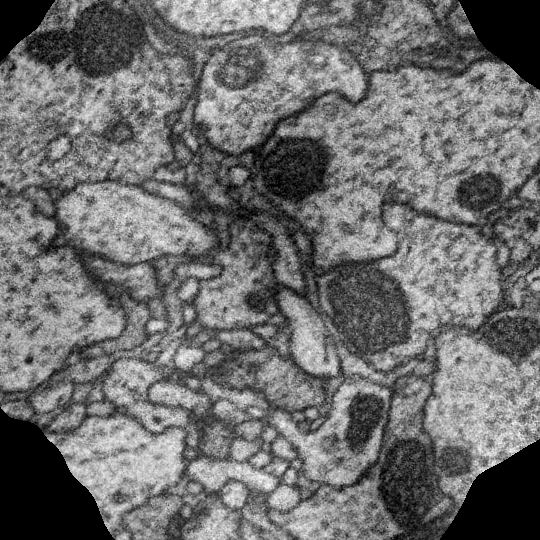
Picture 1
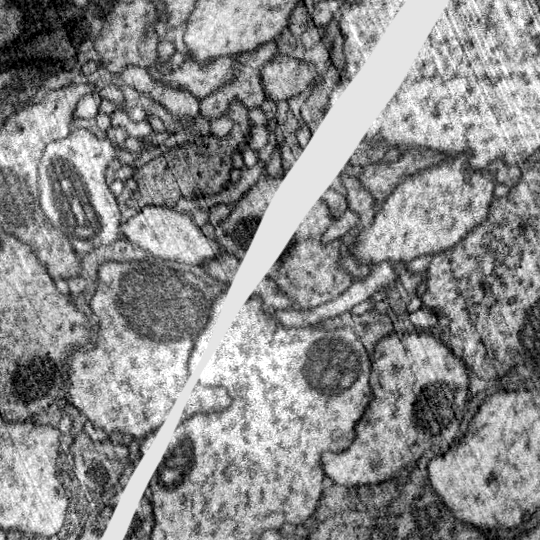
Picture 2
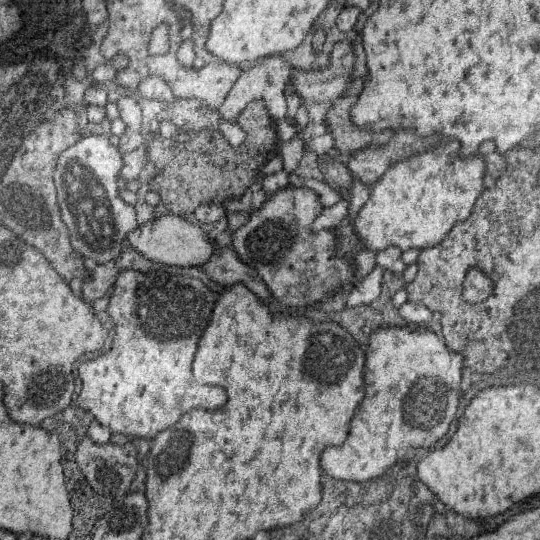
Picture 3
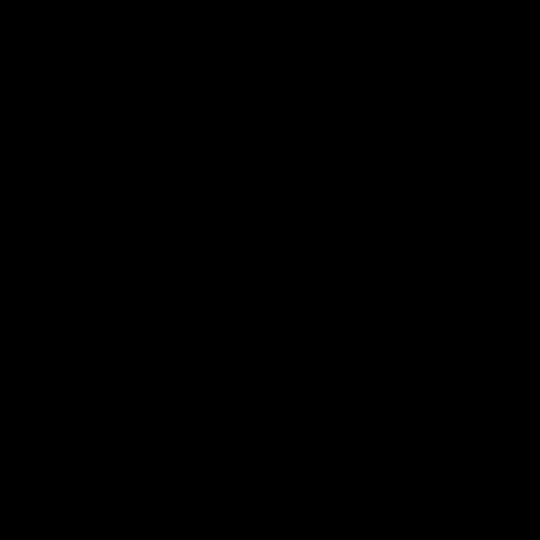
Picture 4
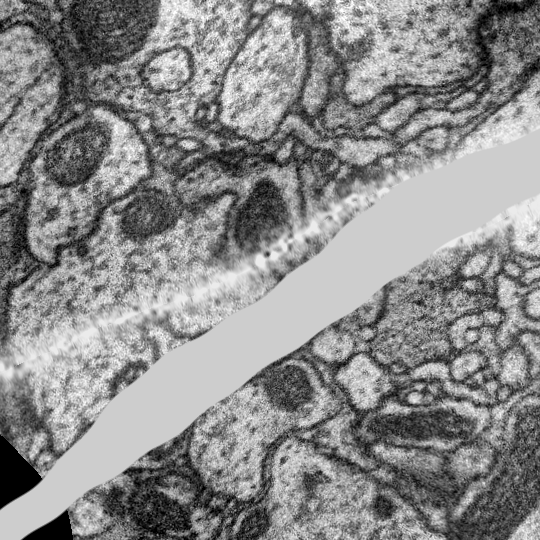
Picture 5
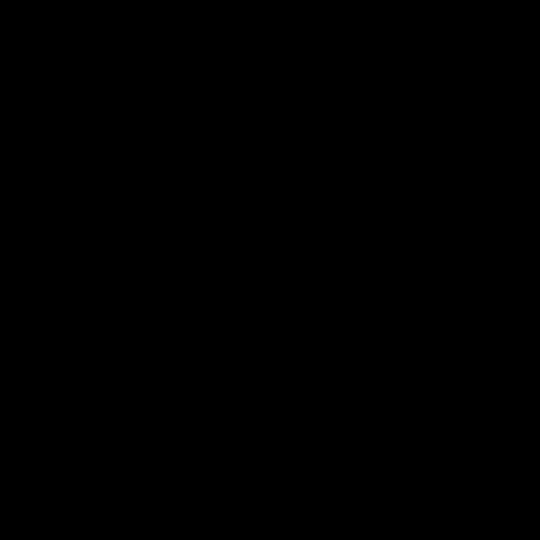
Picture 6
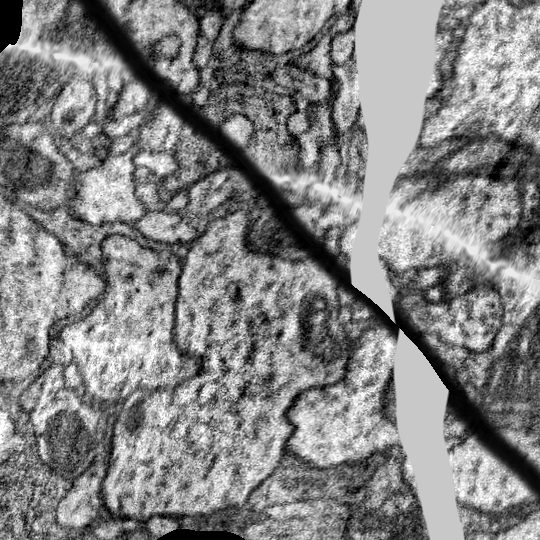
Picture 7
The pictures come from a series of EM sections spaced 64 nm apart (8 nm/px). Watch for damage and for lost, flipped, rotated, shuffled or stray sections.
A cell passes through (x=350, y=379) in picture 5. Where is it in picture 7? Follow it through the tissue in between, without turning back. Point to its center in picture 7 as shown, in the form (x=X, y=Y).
(x=102, y=195)

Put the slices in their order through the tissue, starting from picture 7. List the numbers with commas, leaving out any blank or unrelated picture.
7, 5, 3, 2, 1

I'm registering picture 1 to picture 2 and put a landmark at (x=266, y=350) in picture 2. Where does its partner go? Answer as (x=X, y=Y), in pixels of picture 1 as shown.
(x=327, y=219)

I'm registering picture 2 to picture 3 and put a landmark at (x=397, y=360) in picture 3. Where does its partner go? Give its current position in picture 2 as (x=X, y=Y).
(x=406, y=365)

